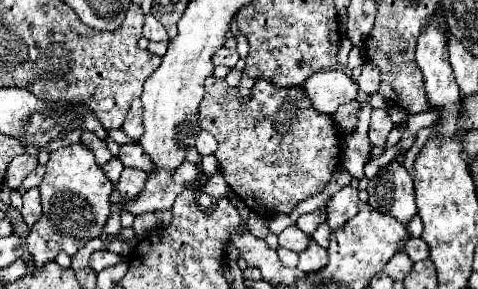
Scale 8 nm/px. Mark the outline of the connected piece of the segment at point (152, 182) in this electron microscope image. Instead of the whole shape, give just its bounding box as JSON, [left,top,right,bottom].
[120,162,198,216]

